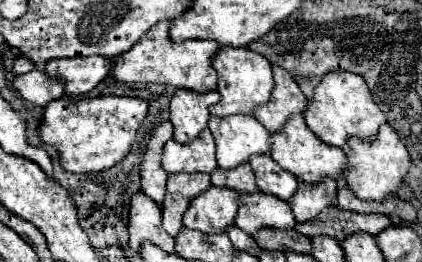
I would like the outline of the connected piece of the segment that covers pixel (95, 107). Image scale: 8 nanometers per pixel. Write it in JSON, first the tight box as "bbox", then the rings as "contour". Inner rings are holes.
{"bbox":[38,96,148,172],"contour":[[[64,96],[44,106],[44,118],[38,128],[42,142],[52,144],[62,156],[62,168],[68,172],[100,172],[122,162],[136,140],[138,128],[148,116],[148,100],[136,96]]]}

